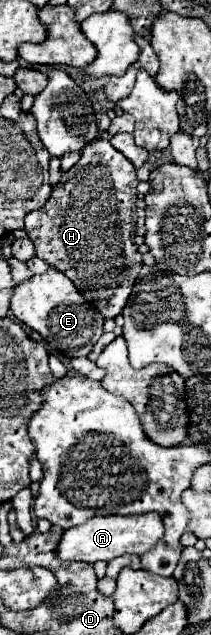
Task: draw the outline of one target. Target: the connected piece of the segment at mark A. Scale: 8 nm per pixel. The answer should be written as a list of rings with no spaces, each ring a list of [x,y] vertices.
[[[148,512],[148,514],[138,514],[138,516],[96,516],[90,518],[88,522],[64,530],[58,548],[56,548],[56,558],[60,560],[82,560],[88,564],[94,564],[98,560],[110,562],[122,554],[138,554],[142,556],[154,544],[164,536],[162,520],[158,514]]]

